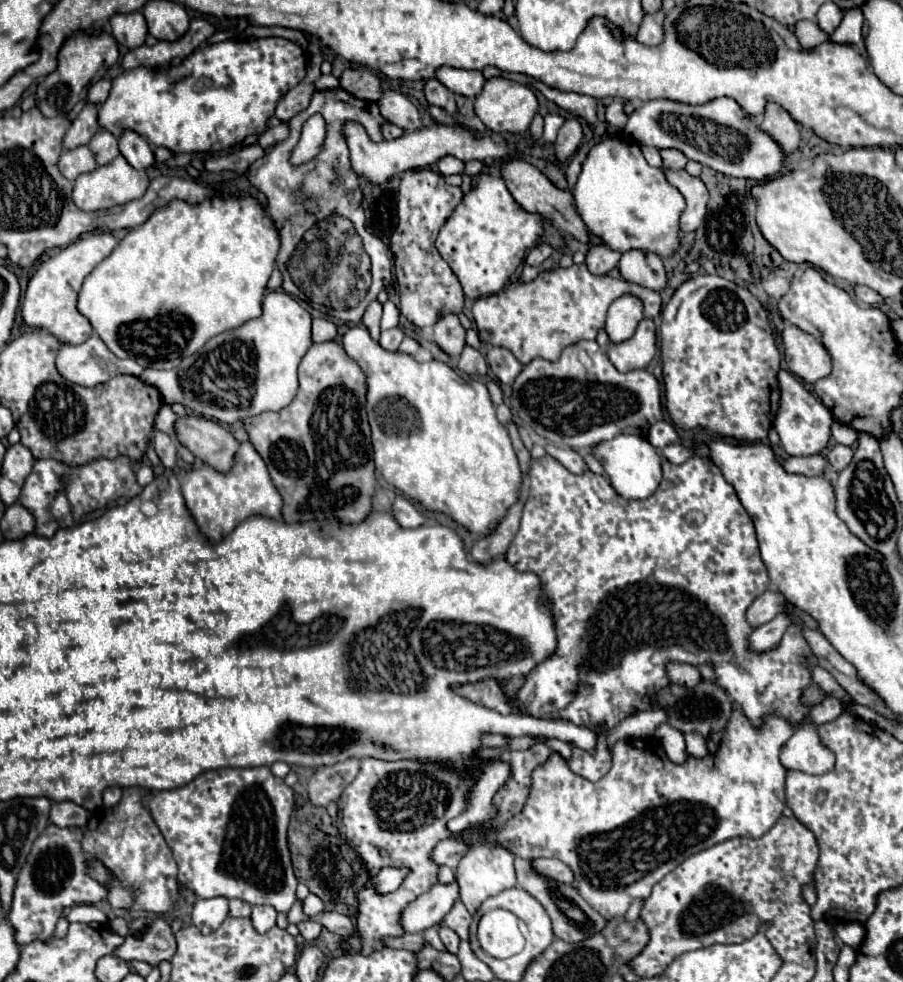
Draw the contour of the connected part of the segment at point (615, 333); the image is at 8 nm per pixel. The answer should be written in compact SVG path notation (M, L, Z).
M626 294L614 300L608 308L608 318L606 318L606 334L610 336L610 342L618 344L632 338L642 318L644 318L642 302L636 296Z

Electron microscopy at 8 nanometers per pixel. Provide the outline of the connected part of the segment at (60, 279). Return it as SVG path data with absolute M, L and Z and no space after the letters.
M96 232L76 240L74 244L62 248L56 256L44 260L28 282L26 298L22 304L22 320L32 328L48 330L60 340L60 344L78 346L88 340L88 336L92 334L92 326L76 310L76 298L86 276L116 248L116 244L118 240L110 232Z

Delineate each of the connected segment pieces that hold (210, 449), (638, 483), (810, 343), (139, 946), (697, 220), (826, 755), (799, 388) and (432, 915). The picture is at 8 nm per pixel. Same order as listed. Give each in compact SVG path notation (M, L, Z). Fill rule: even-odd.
M186 416L178 418L176 432L180 442L204 464L222 474L232 470L240 444L230 430L214 420Z
M618 434L612 440L604 440L604 442L598 442L596 446L592 446L592 456L608 466L610 484L624 498L648 498L650 494L656 492L656 488L662 480L660 456L658 456L656 448L642 436Z
M786 326L782 332L784 342L784 360L798 378L814 384L820 378L830 376L832 362L824 346L810 334L802 332L796 326Z
M148 916L138 918L130 926L130 934L126 936L124 944L118 946L112 954L126 962L142 960L152 966L158 966L162 960L170 960L176 950L176 940L170 932L170 924L164 916ZM168 942L168 948L162 946Z
M666 170L666 178L686 198L686 210L680 216L680 230L694 232L704 224L708 212L709 192L704 182L690 176L686 170Z
M814 724L796 730L796 734L786 742L780 760L784 768L800 770L806 774L826 774L834 766L834 754L820 746Z
M780 370L780 372L787 386L781 396L779 424L776 429L778 436L780 436L780 442L790 456L820 454L828 446L830 426L832 426L834 418L832 418L830 410L816 396L812 396L790 372L786 372L786 370Z
M458 882L450 884L434 884L428 892L424 892L420 898L410 902L402 912L402 926L408 934L412 932L424 932L432 924L440 922L444 914L454 906L458 900L460 886Z

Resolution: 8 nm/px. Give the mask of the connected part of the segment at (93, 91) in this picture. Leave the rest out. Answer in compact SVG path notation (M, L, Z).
M99 80L96 84L92 84L92 86L90 86L86 100L88 100L88 104L100 106L100 104L102 104L102 100L106 98L106 94L108 94L108 80Z

